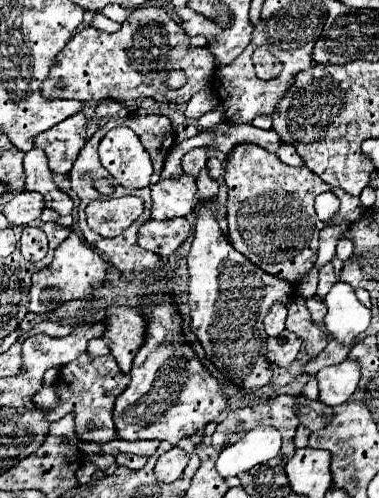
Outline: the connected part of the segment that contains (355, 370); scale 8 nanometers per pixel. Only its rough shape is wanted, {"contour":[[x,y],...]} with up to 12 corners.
{"contour":[[351,359],[317,373],[319,401],[337,407],[359,383]]}

